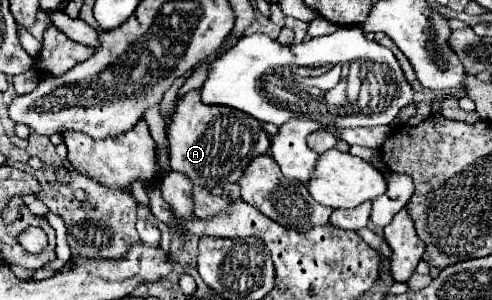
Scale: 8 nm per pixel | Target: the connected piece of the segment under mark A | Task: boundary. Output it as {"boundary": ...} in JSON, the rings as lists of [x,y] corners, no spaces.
{"boundary":[[[192,89],[176,101],[168,125],[170,169],[182,171],[182,175],[186,175],[194,185],[212,189],[216,185],[238,181],[242,171],[250,165],[250,159],[270,151],[270,137],[262,129],[262,123],[250,119],[250,115],[234,111],[232,107],[206,105],[202,103],[200,93],[200,89]]]}

